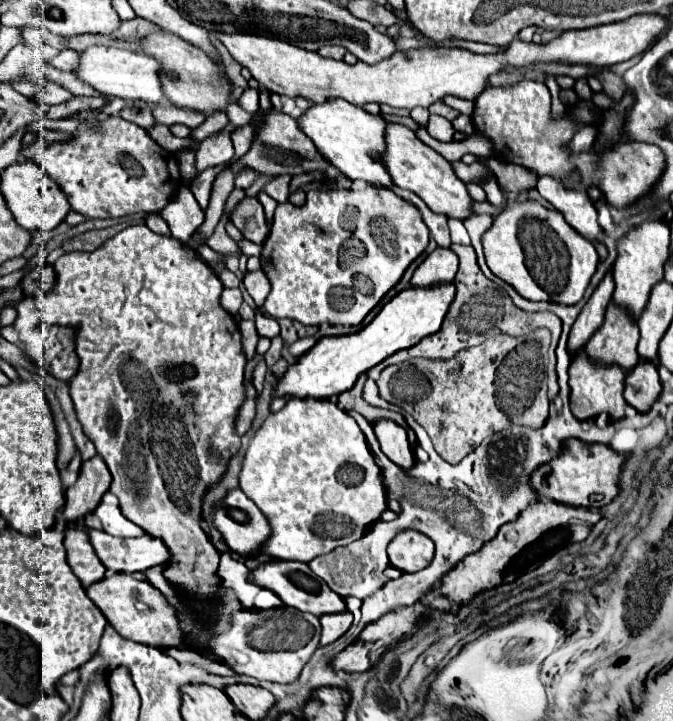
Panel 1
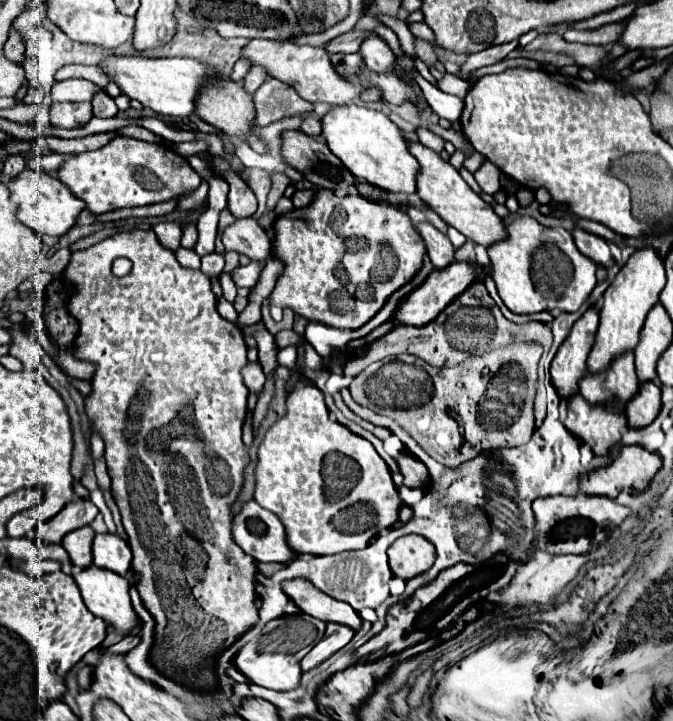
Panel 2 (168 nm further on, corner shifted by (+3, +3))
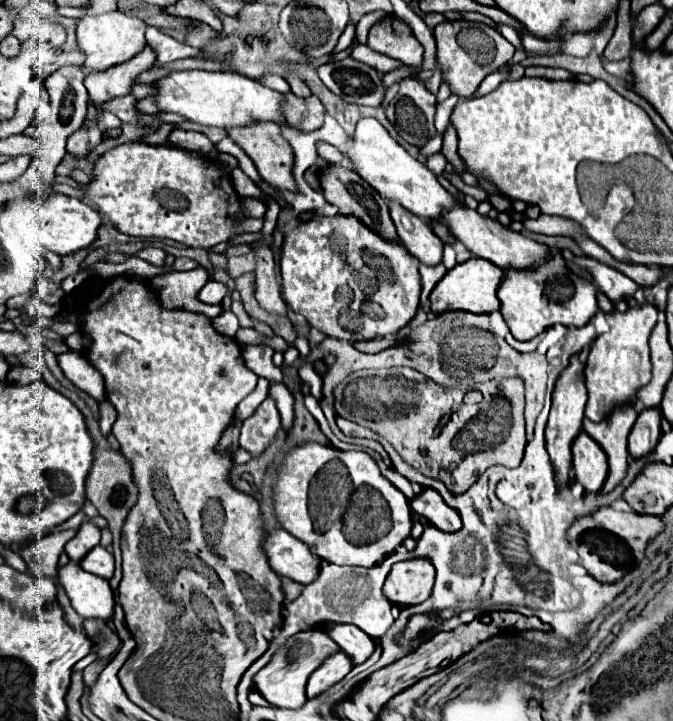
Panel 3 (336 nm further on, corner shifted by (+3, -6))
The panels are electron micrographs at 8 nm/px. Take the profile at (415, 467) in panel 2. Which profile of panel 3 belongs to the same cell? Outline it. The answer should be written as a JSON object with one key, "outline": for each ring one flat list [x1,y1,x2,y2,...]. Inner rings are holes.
{"outline":[[429,488,423,490,423,492,411,502,411,508,413,508,419,516,427,518,435,528,439,528,439,530,443,530,443,532,457,532,457,530,463,526,459,514,457,514,453,508,449,508,435,490,429,490]]}

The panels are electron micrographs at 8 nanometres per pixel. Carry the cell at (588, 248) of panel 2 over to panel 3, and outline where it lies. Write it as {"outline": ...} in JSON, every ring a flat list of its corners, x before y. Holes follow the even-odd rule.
{"outline":[[575,258,575,264,579,266,585,266,591,276,593,276,593,282,599,286,599,290,613,302,621,302,621,300,633,300,637,290,641,288,639,284,635,284,631,278,627,278,625,274,621,274,619,270,613,270,611,266,607,264,601,264,593,258]]}

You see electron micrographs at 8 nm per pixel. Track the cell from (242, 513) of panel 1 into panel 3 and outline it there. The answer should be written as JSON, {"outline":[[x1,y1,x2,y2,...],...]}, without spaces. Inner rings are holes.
{"outline":[[279,528,267,534,265,552,271,568,279,576,287,576,299,584,313,582,321,568,321,558,311,554,309,546,299,542,287,530]]}

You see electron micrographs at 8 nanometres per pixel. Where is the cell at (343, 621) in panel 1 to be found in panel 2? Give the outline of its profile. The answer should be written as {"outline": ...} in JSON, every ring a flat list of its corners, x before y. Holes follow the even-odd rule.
{"outline":[[327,623,327,631,325,631,323,639,303,657,301,669,303,671,313,669,315,665,319,665,327,657,331,657,335,651,339,651,341,647,345,647,351,641,351,637,353,637,353,633,351,633,351,629,347,629,347,625]]}

